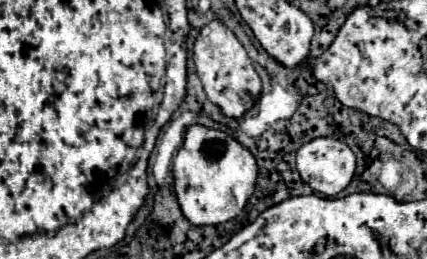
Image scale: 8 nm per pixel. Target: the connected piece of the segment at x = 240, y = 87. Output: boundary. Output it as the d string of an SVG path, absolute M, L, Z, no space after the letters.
M212 20L206 24L196 42L194 42L194 62L196 62L196 72L204 84L206 96L222 108L226 116L240 118L260 96L260 76L256 74L244 46L238 42L232 30L228 30L222 22Z

